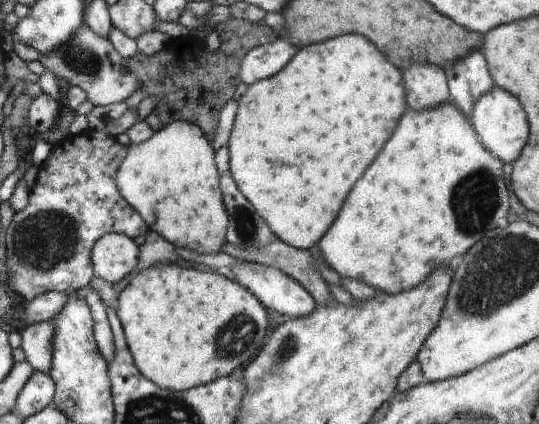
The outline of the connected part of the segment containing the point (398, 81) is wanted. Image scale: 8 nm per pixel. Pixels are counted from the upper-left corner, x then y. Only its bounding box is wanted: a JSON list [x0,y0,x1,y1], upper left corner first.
[228,34,408,250]

